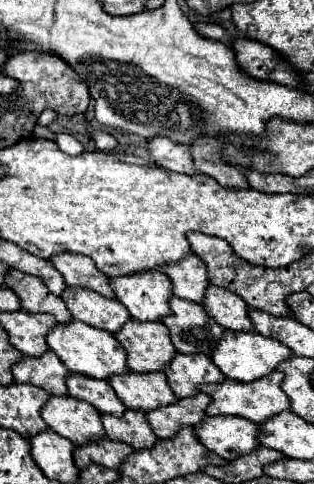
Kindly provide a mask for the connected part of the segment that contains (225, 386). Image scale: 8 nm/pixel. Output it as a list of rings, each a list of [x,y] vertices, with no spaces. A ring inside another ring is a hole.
[[[273,372],[265,378],[259,378],[257,382],[237,382],[237,380],[225,380],[221,384],[205,384],[201,386],[201,392],[209,394],[213,398],[213,402],[209,404],[207,408],[207,414],[209,416],[241,416],[241,418],[247,418],[251,422],[257,422],[257,424],[263,424],[267,422],[269,418],[289,410],[289,398],[285,396],[285,392],[281,390],[281,384],[283,384],[283,374],[281,372]]]

